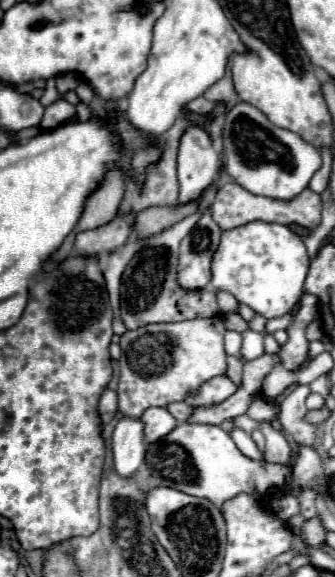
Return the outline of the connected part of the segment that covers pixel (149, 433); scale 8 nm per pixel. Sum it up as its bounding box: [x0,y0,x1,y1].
[142,408,176,442]

